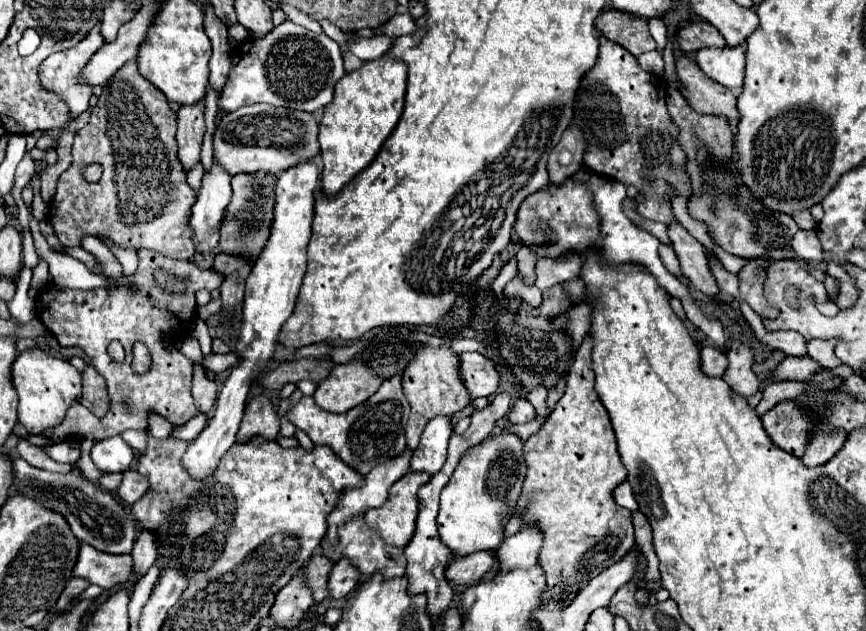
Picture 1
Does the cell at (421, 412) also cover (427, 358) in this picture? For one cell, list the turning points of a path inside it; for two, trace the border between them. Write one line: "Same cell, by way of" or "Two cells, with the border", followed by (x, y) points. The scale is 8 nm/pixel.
Same cell, by way of (416, 387), (419, 365)

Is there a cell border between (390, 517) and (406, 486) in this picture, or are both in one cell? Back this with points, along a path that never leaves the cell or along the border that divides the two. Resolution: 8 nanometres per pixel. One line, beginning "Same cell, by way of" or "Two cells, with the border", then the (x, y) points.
Same cell, by way of (399, 502)

